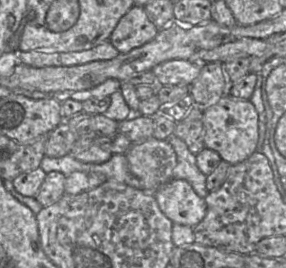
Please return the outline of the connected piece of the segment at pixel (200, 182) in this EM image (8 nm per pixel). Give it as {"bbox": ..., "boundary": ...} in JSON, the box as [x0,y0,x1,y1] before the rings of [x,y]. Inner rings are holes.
{"bbox":[167,134,209,198],"boundary":[[[175,134],[168,137],[167,141],[173,146],[177,155],[177,165],[173,170],[173,179],[187,181],[198,196],[205,198],[209,193],[206,187],[206,175],[199,170],[196,155]]]}

